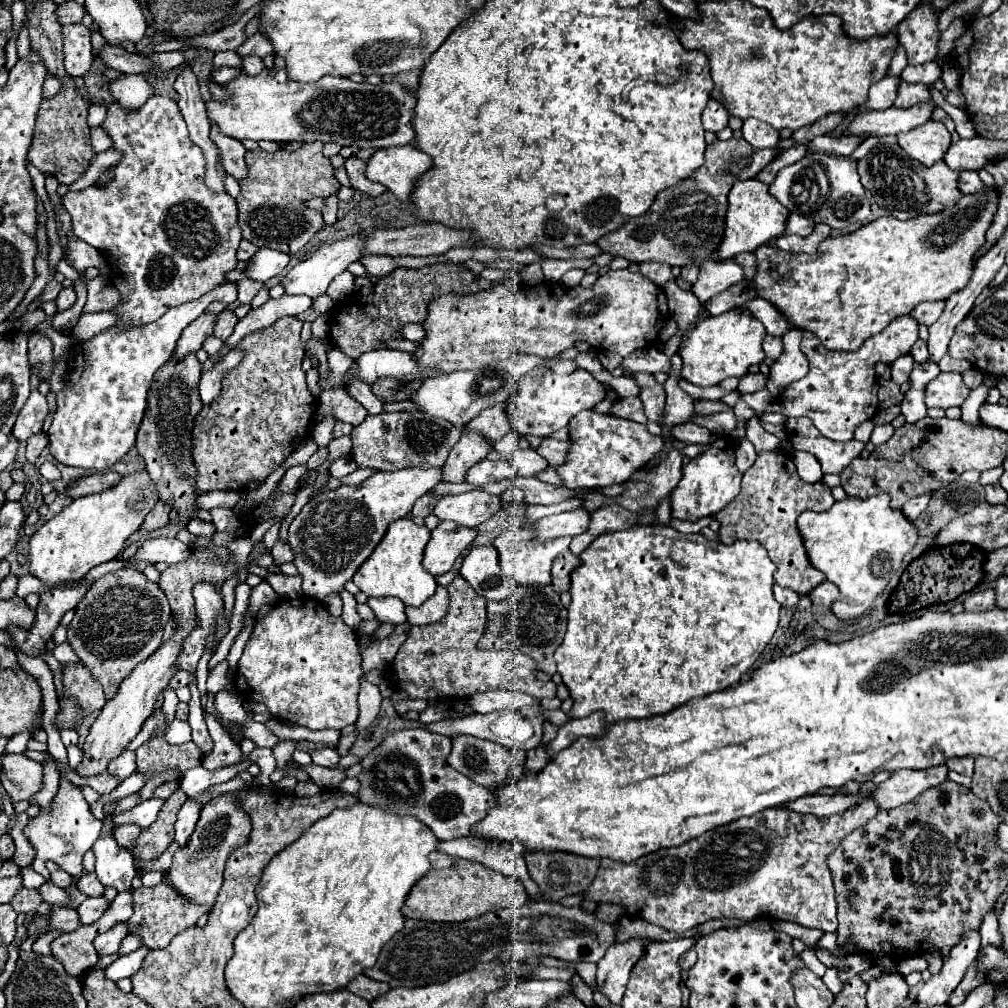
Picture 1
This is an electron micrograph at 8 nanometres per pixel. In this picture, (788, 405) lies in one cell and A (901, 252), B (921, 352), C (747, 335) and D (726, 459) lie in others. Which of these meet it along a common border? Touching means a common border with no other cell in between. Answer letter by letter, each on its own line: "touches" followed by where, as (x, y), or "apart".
A: touches (860, 346)
B: touches (912, 346)
C: apart
D: apart

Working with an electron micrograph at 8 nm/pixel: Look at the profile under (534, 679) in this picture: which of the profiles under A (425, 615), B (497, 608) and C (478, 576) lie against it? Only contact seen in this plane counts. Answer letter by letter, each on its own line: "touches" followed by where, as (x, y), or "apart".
A: touches (439, 619)
B: touches (508, 649)
C: touches (473, 587)

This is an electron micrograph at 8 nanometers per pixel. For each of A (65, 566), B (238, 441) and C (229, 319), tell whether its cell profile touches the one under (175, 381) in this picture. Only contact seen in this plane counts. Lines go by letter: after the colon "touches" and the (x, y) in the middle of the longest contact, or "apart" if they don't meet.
A: touches (154, 483)
B: touches (192, 454)
C: apart

